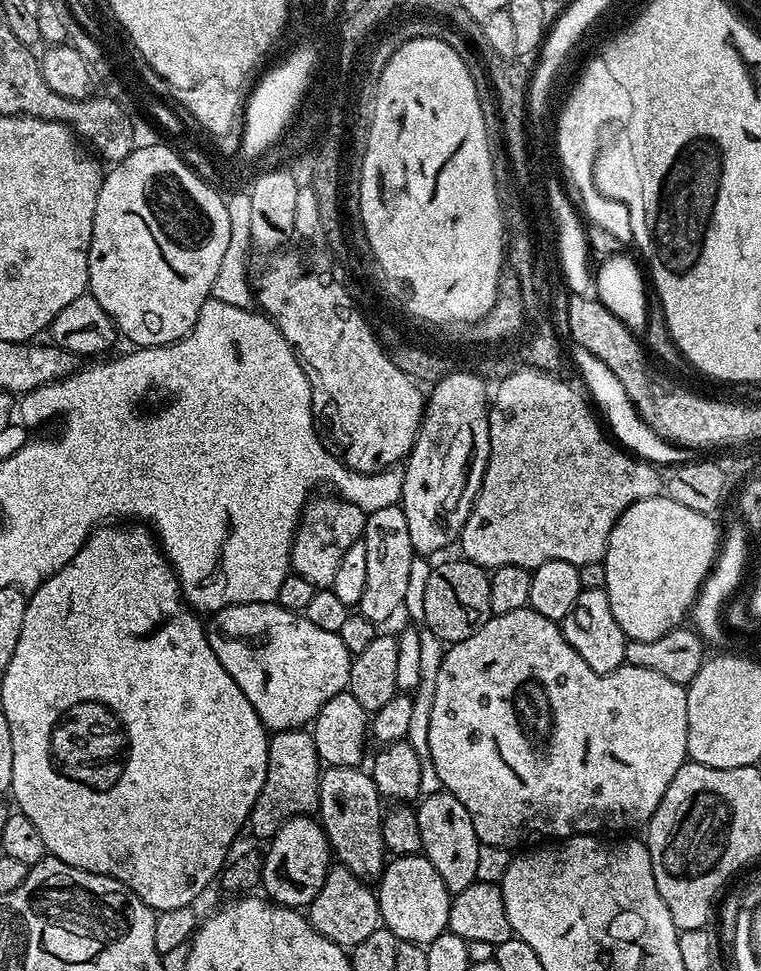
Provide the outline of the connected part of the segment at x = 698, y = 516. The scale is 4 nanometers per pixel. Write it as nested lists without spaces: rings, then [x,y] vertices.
[[[668,494],[634,502],[618,518],[602,561],[606,570],[604,591],[610,598],[610,610],[614,610],[614,618],[618,618],[618,626],[622,626],[624,635],[629,640],[657,640],[685,623],[684,615],[689,615],[716,561],[716,525],[717,521],[713,517],[680,505]]]

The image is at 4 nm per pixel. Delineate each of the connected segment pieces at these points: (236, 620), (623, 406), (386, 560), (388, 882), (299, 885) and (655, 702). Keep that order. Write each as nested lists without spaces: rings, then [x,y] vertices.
[[[278,602],[270,604],[239,604],[211,613],[207,621],[208,641],[222,666],[238,682],[242,694],[250,698],[250,706],[258,714],[265,728],[272,732],[284,732],[288,728],[303,729],[315,720],[318,710],[334,698],[334,694],[345,691],[352,669],[353,653],[349,652],[346,642],[342,642],[339,632],[322,630],[314,626],[296,610],[284,608]]]
[[[577,347],[572,356],[572,360],[576,363],[576,368],[580,371],[580,376],[584,379],[584,384],[588,387],[587,395],[590,397],[591,403],[594,405],[595,411],[602,417],[603,423],[606,425],[607,431],[613,440],[620,445],[626,452],[632,453],[638,460],[646,460],[653,466],[665,466],[664,464],[674,464],[673,466],[686,465],[693,459],[694,452],[691,448],[681,448],[664,438],[655,427],[652,427],[640,416],[637,404],[631,400],[629,394],[622,386],[622,382],[614,376],[614,373],[606,363],[595,357],[589,349]]]
[[[391,504],[382,510],[367,513],[364,521],[362,542],[366,546],[366,590],[358,605],[359,615],[370,618],[372,623],[380,626],[383,620],[388,620],[404,607],[406,590],[410,586],[410,566],[414,559],[412,543],[410,542],[410,526],[406,526],[406,514],[400,504]]]
[[[422,854],[397,856],[385,863],[384,874],[378,881],[378,899],[383,927],[389,928],[399,941],[409,940],[426,946],[447,929],[450,893],[448,887],[442,882],[442,878],[438,878],[438,870],[434,870],[432,863]]]
[[[308,814],[293,816],[267,841],[266,848],[268,852],[263,853],[262,888],[267,899],[273,904],[297,910],[311,904],[318,890],[322,890],[322,882],[330,867],[328,835],[319,823]]]
[[[519,608],[510,614],[502,614],[501,616],[493,615],[492,619],[486,623],[474,634],[470,634],[470,638],[466,638],[462,642],[451,645],[445,651],[442,658],[442,666],[438,670],[438,682],[434,686],[434,706],[426,713],[428,720],[428,756],[430,768],[436,771],[436,776],[441,780],[443,791],[449,792],[454,798],[458,798],[458,802],[462,802],[462,806],[466,806],[466,810],[470,814],[470,818],[474,822],[474,830],[481,844],[489,844],[490,846],[498,846],[499,848],[515,849],[515,844],[519,840],[528,840],[531,836],[556,836],[552,838],[567,838],[569,836],[579,836],[581,834],[612,834],[608,832],[624,832],[627,828],[636,828],[647,825],[648,820],[654,814],[654,810],[658,810],[658,802],[662,802],[662,794],[666,794],[666,786],[670,786],[670,782],[674,778],[674,774],[678,774],[678,770],[686,763],[688,756],[688,711],[686,710],[686,702],[688,701],[688,693],[685,685],[678,682],[670,682],[670,678],[666,678],[662,674],[658,674],[654,670],[646,670],[645,668],[636,668],[633,664],[625,663],[619,670],[610,672],[606,676],[600,676],[594,670],[590,670],[590,666],[586,666],[586,662],[582,662],[582,658],[575,649],[572,648],[570,642],[564,637],[561,625],[550,618],[542,618],[542,614],[538,614],[533,608]]]

